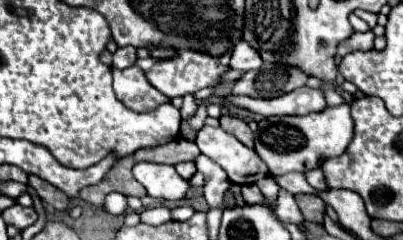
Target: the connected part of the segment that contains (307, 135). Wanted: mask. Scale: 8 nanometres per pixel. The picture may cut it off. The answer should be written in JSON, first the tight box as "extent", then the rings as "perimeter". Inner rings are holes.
{"extent":[255,105,353,175],"perimeter":[[[349,105],[327,107],[321,113],[303,117],[273,117],[263,119],[255,131],[255,151],[269,167],[271,175],[285,175],[289,171],[311,171],[323,165],[325,159],[339,157],[353,137],[353,119]]]}

